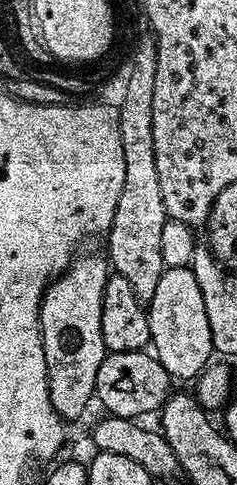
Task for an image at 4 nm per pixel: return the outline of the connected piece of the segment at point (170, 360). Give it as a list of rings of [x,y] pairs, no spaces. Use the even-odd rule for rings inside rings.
[[[189,265],[167,266],[160,276],[160,284],[156,284],[152,300],[148,303],[148,317],[153,353],[171,379],[197,379],[198,375],[211,365],[212,355],[215,353],[211,328],[200,287]]]

